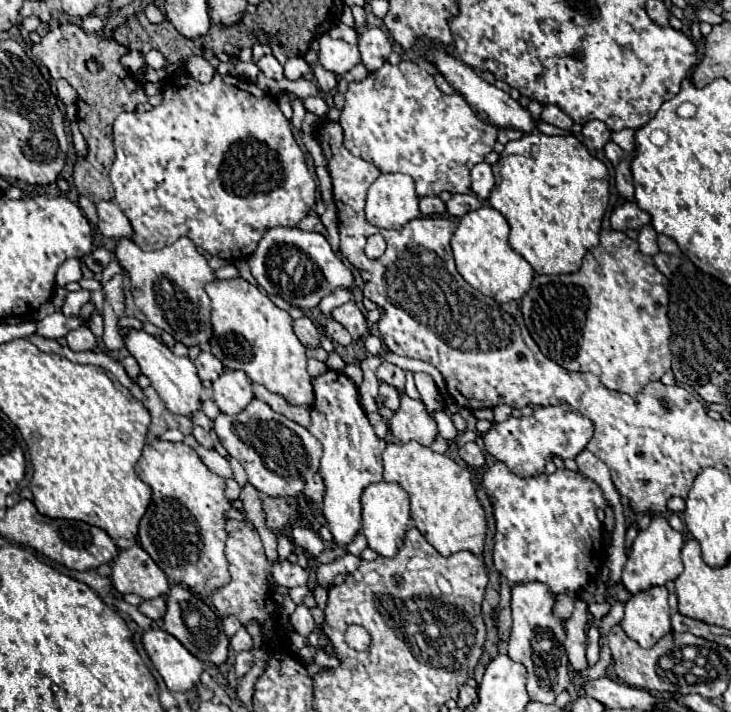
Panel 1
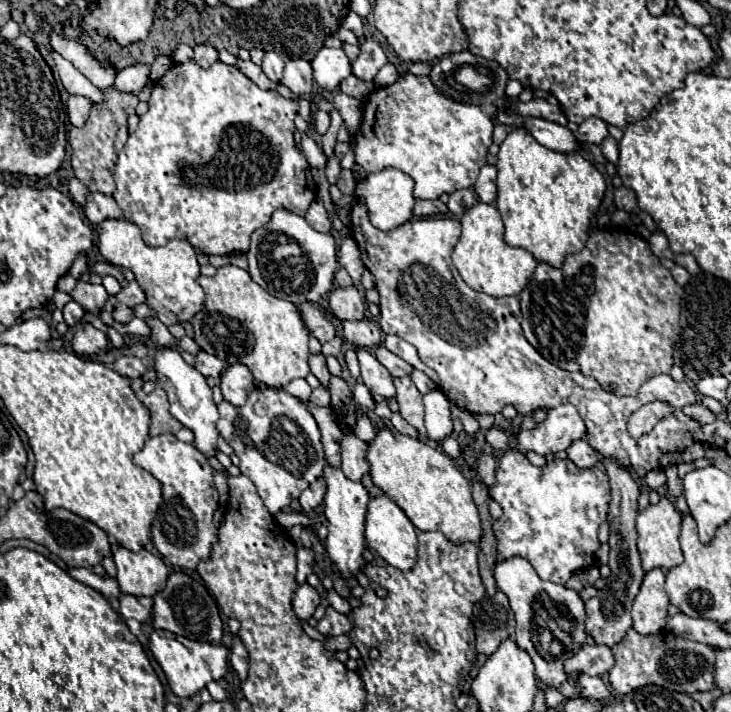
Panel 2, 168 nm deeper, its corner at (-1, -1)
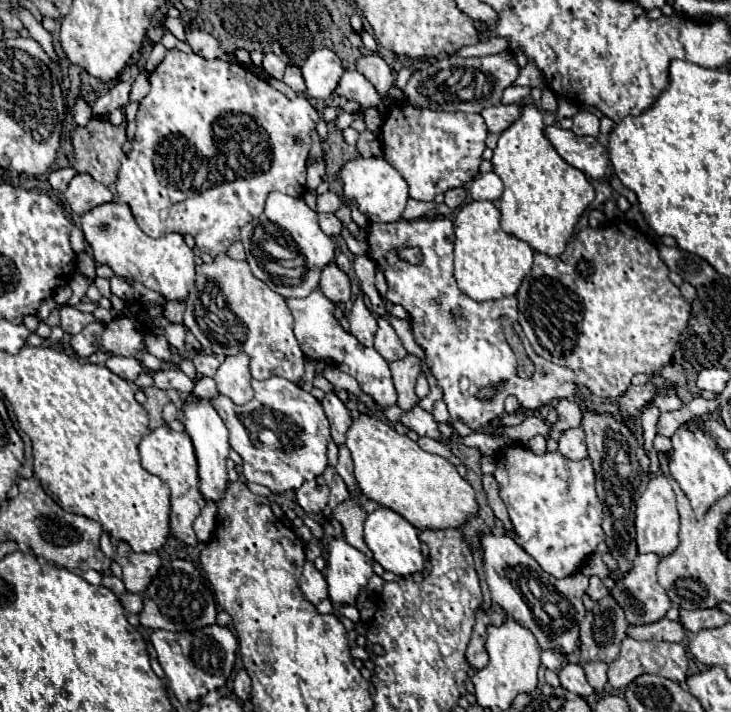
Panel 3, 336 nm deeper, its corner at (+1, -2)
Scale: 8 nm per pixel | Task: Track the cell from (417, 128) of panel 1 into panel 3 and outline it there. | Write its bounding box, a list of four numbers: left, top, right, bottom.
[378,102,488,202]

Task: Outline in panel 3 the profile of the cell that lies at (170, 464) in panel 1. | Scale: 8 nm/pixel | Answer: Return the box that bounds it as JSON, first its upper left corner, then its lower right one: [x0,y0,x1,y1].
[138,424,204,546]

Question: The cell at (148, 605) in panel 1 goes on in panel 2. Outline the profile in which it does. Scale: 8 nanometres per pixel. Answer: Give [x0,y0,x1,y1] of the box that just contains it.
[118,593,152,623]

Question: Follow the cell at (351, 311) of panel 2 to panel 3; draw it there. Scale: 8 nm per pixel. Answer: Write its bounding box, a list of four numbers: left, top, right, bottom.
[320,262,352,304]

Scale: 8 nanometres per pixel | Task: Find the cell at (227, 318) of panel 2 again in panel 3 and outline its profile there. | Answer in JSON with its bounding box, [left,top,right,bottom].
[184,254,304,382]

